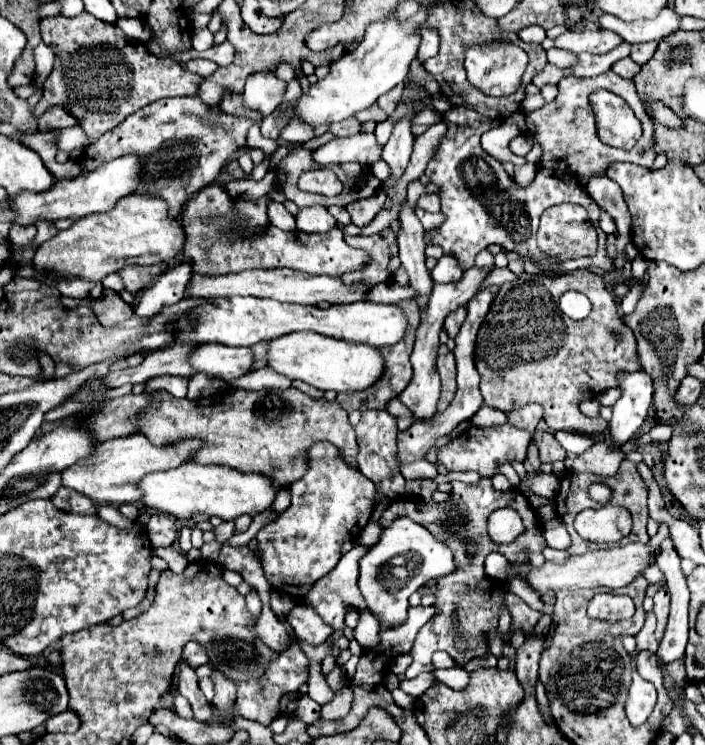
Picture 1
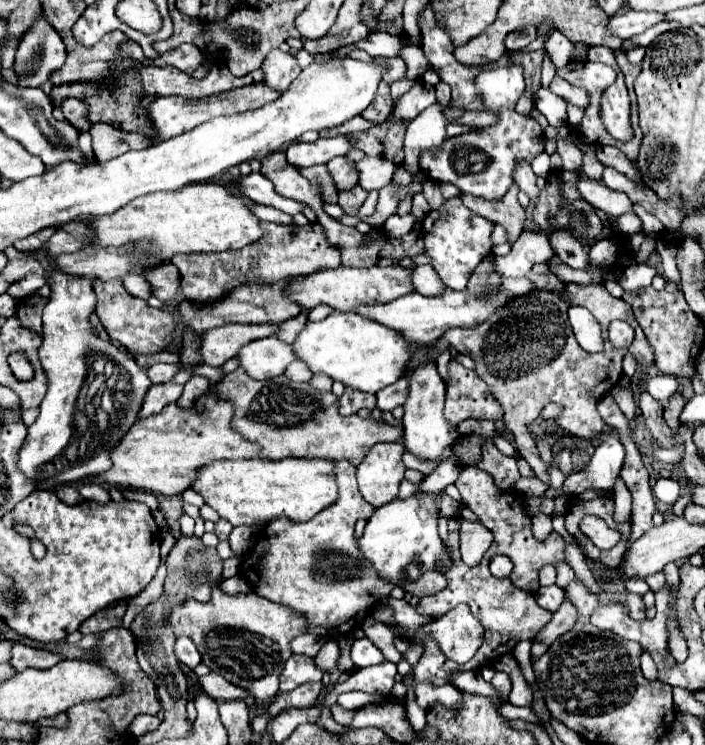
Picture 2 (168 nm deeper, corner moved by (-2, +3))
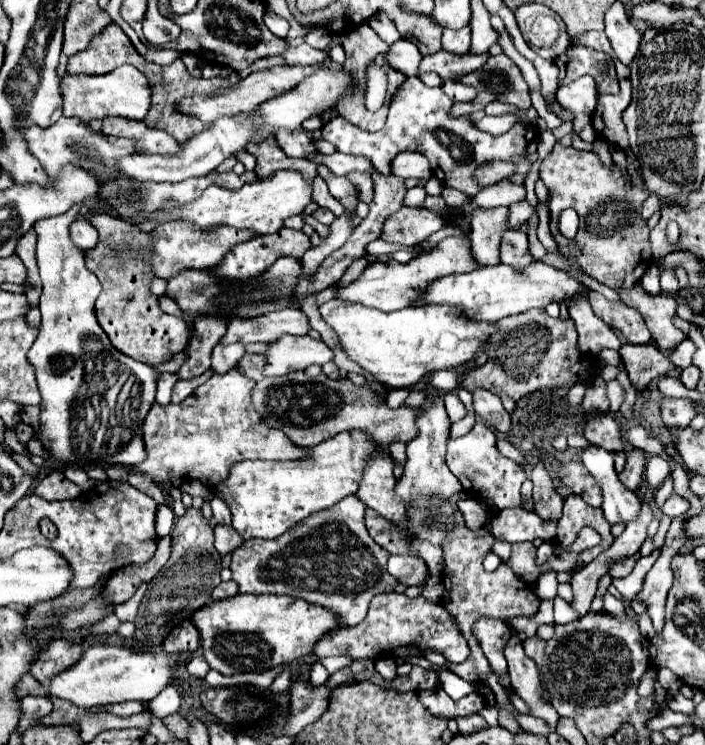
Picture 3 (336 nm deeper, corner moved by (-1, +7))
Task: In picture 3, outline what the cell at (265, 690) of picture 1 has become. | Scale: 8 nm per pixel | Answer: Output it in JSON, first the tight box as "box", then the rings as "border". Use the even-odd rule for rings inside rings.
{"box":[310,661,330,686],"border":[[[317,661],[313,664],[313,669],[311,670],[310,681],[315,686],[323,685],[330,677],[328,671],[323,667],[323,665]]]}

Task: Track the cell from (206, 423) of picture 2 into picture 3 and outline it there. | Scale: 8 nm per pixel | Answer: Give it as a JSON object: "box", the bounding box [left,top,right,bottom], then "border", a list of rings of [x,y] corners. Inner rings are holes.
{"box":[133,369,305,487],"border":[[[231,369],[225,375],[213,373],[179,405],[169,403],[163,407],[153,403],[143,425],[147,459],[133,469],[157,481],[187,477],[213,487],[227,477],[233,463],[243,459],[287,461],[305,457],[305,449],[297,449],[281,429],[269,429],[263,425],[261,415],[255,413],[251,405],[253,387],[255,381],[247,379],[237,369]]]}

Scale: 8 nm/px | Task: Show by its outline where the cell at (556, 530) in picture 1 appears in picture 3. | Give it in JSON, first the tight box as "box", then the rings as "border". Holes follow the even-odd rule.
{"box":[603,593,625,615],"border":[[[605,593],[603,595],[603,609],[607,609],[611,615],[621,615],[625,611],[625,605],[617,597],[613,597],[611,593]]]}

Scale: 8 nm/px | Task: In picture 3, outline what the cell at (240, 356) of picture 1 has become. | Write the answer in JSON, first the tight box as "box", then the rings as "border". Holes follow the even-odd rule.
{"box":[263,335,333,375],"border":[[[285,335],[269,343],[265,359],[267,361],[263,371],[267,375],[285,375],[291,371],[305,369],[313,363],[323,365],[333,359],[333,351],[321,339],[311,339],[309,335]]]}

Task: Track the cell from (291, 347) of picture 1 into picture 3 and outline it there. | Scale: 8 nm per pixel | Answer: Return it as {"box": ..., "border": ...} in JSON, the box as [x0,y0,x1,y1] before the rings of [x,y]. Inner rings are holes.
{"box":[319,299,495,389],"border":[[[331,299],[319,307],[323,321],[337,333],[341,349],[351,361],[361,365],[379,383],[389,389],[401,389],[417,383],[425,373],[453,369],[469,363],[483,341],[495,331],[491,323],[473,323],[459,309],[443,305],[405,307],[383,313],[357,303]]]}

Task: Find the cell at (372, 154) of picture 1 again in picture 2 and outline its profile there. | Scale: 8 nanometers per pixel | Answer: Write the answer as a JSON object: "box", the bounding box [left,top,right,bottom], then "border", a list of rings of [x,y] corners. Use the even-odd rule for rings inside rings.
{"box":[286,137,352,167],"border":[[[318,137],[312,143],[294,141],[286,149],[286,159],[294,167],[312,167],[312,165],[326,165],[330,159],[338,155],[346,155],[352,145],[348,137]]]}

